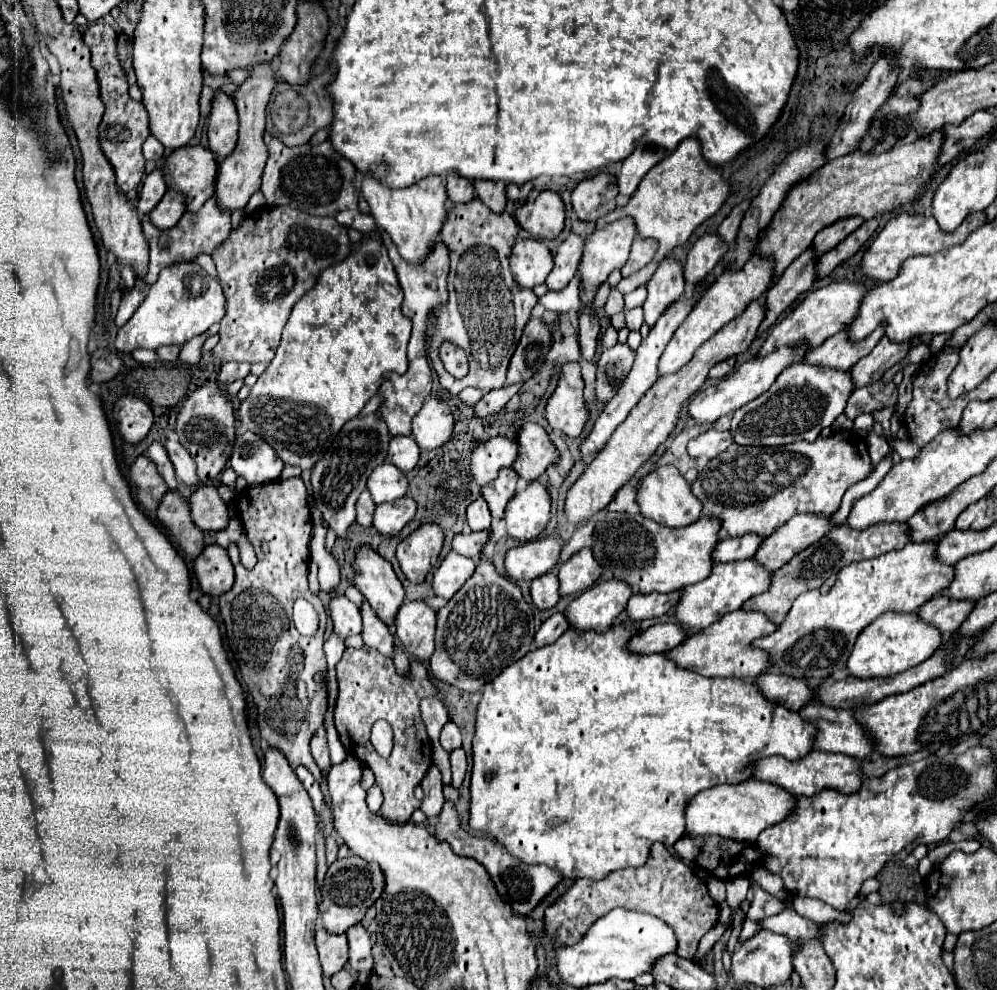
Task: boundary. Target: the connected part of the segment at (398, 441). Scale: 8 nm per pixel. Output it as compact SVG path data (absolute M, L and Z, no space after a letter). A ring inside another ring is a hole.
M394 437L390 441L388 459L402 473L408 473L408 471L412 471L416 467L416 463L420 459L420 447L414 443L412 437Z

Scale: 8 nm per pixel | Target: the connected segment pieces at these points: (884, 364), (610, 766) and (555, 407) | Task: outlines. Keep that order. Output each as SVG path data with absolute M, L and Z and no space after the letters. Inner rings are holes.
M884 335L880 343L872 349L872 353L852 367L854 385L864 387L868 383L876 383L890 367L894 367L908 355L910 347L912 347L912 339L906 343L894 343Z
M634 621L612 625L608 631L574 631L568 629L552 645L538 647L526 653L518 663L512 663L502 671L494 681L484 687L482 701L476 715L476 735L474 735L474 767L472 767L472 785L470 785L470 827L486 833L506 849L522 859L524 863L546 863L550 869L558 869L568 879L604 879L614 869L642 867L650 855L654 841L672 845L686 831L684 809L686 803L700 791L722 785L722 783L740 783L748 781L754 775L754 765L762 757L782 755L790 761L806 757L814 747L814 735L818 729L812 723L806 723L798 713L786 709L780 703L768 701L756 683L746 683L738 677L716 677L708 679L694 671L674 665L666 655L636 655L628 649L628 641L638 635L640 629Z
M566 363L562 367L558 387L546 405L546 419L550 427L560 429L566 437L578 437L590 419L582 389L584 381L580 375L580 365Z

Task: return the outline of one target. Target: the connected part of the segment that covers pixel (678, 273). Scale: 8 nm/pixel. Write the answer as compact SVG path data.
M668 255L652 275L646 285L648 297L642 305L644 321L648 327L654 327L658 317L684 295L684 275L682 263L678 263L672 255Z

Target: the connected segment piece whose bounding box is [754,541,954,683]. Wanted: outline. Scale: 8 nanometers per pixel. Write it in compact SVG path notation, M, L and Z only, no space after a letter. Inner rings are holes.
M936 541L908 543L900 551L850 563L838 573L836 585L828 595L822 595L818 589L802 593L794 601L780 629L754 641L754 647L770 653L774 673L808 679L810 683L818 683L828 677L846 679L846 661L864 627L886 611L918 611L936 593L948 589L952 579L954 565L946 565L936 559Z

